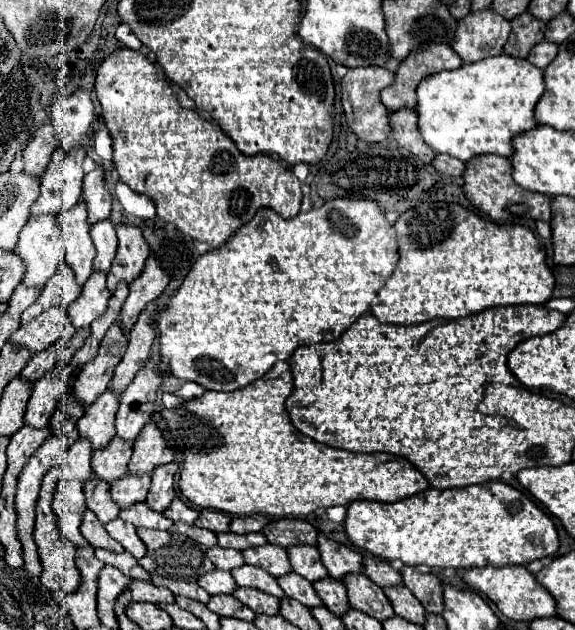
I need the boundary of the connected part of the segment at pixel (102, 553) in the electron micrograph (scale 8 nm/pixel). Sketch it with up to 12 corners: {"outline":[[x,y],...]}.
{"outline":[[97,549],[99,561],[111,563],[131,579],[149,581],[149,573],[139,567],[127,551],[115,553]]}

